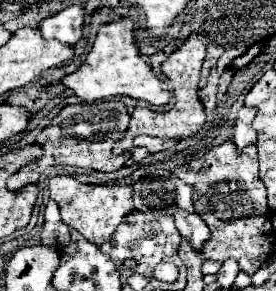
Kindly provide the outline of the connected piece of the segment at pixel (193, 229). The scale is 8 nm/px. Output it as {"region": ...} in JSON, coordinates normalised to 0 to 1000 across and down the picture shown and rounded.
{"region":[[[652,725],[652,732],[630,732],[630,753],[638,753],[645,801],[688,828],[703,863],[725,863],[732,842],[761,821],[761,787],[732,759],[732,746],[710,732]]]}

